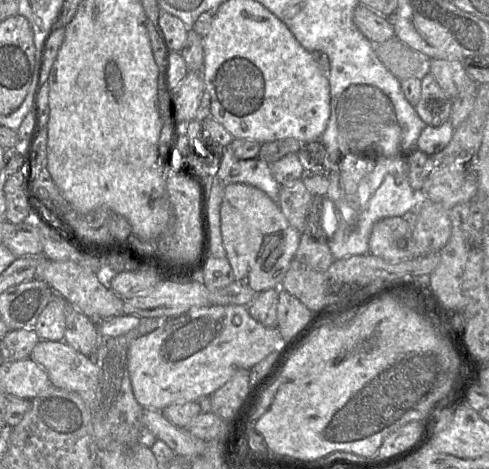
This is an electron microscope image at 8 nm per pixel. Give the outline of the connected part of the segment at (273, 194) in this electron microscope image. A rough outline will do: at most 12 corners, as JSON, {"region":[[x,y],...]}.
{"region":[[227,146],[215,160],[225,185],[254,186],[278,204],[281,186],[270,164],[238,159]]}

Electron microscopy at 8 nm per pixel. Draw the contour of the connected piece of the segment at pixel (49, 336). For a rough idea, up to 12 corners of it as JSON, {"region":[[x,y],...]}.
{"region":[[56,296],[34,327],[40,340],[63,341],[65,302]]}

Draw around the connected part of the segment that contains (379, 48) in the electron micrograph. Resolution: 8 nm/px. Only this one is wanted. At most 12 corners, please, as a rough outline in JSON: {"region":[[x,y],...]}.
{"region":[[393,37],[374,44],[399,80],[422,79],[430,60]]}

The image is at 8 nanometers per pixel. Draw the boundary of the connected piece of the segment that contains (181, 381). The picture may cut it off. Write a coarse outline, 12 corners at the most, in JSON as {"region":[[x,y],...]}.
{"region":[[247,306],[192,308],[128,347],[143,409],[210,397],[281,343]]}

